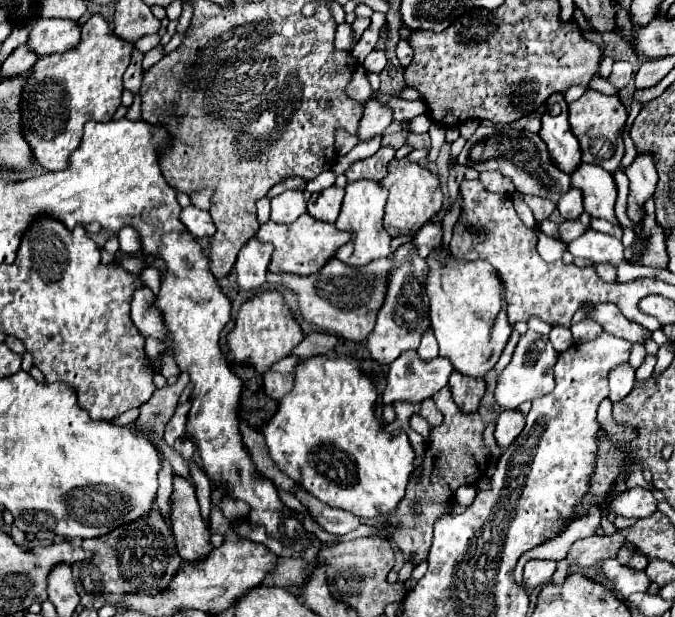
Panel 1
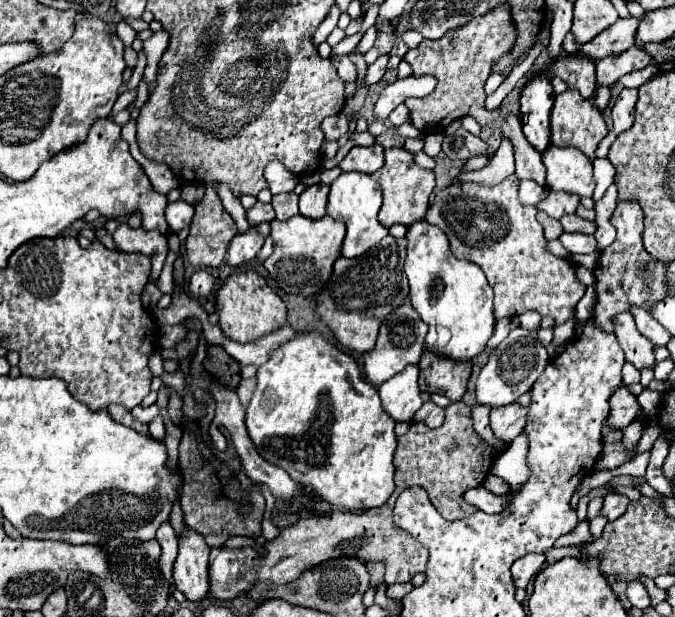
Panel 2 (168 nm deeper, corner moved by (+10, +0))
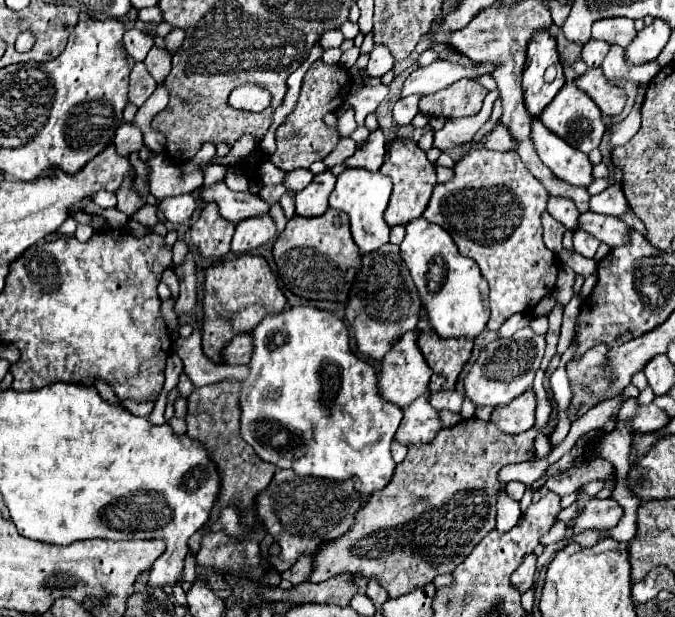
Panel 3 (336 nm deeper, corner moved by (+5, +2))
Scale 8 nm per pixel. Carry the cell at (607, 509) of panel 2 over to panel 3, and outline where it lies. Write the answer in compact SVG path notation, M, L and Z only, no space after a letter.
M591 498L577 514L577 518L571 524L573 536L585 532L585 530L609 530L617 526L619 518L623 516L621 506L609 498L609 500L599 500Z

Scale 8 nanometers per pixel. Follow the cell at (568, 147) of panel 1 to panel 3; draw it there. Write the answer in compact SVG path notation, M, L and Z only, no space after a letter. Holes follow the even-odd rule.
M549 30L537 32L537 36L529 40L527 62L523 70L523 90L525 90L525 104L529 114L539 116L543 108L555 98L555 94L561 90L563 84L565 84L565 76L559 64L557 42L549 34ZM549 66L557 66L557 76L551 82L545 80L545 70Z

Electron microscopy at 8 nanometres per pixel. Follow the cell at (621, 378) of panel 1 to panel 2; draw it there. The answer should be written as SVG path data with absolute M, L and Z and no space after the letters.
M620 384L610 398L610 418L608 418L608 422L612 424L612 428L626 428L636 418L644 420L646 414L642 412L636 396L624 384Z

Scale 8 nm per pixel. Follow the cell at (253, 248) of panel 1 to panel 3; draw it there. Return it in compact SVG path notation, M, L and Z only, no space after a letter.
M271 214L253 216L253 218L237 224L235 236L231 242L231 252L233 254L251 252L253 248L259 248L265 242L269 242L275 234L277 234L277 226L275 226L275 220L271 218Z

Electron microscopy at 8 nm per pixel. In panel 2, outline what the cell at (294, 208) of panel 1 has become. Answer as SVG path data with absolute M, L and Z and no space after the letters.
M256 202L250 210L246 210L246 218L248 218L248 222L250 222L250 224L270 222L270 220L274 220L274 208L272 208L272 204Z

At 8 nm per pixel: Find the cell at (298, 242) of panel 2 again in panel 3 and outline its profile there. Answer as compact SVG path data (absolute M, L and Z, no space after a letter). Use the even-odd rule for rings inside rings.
M329 208L323 216L301 218L293 216L285 230L273 244L273 258L283 284L307 300L331 300L347 302L349 288L355 280L357 268L361 268L361 252L353 244L349 230L349 216ZM329 262L329 264L317 264Z

